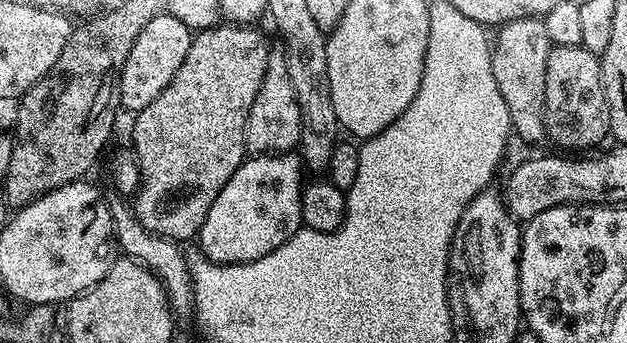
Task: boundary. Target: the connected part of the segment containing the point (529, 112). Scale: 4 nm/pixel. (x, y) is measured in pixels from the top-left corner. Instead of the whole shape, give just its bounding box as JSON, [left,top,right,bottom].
[490,17,552,141]

